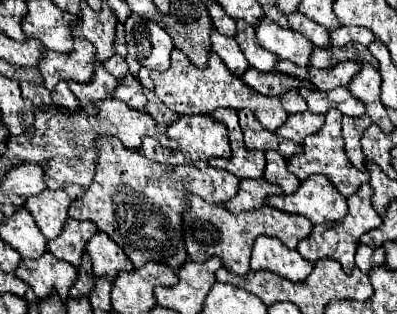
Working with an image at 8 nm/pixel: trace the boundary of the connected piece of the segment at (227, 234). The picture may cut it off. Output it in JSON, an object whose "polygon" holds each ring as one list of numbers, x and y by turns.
{"polygon":[[189,196,189,204,191,204,191,212,187,212,187,218,183,222,189,258,195,262,205,262,211,256,219,256,223,258,225,268,239,276,245,276,251,270,249,258,257,236,279,238,287,248,295,250,297,244,313,232,313,224,307,218,299,214,283,214,269,206,265,206,263,210,255,210,251,214,231,214,227,208,209,204,199,196]]}

